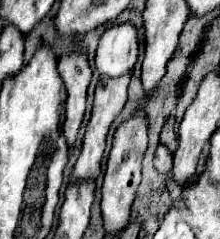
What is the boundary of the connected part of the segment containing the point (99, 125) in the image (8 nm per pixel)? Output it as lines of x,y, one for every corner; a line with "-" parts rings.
128,71
128,75
120,75
116,79
102,79
98,83
92,117
86,125
80,157
74,165
76,177
86,177
86,175
96,177
100,173
106,135
112,121
116,119
116,115
122,111
126,103
126,89
128,89
130,77
132,77
132,71

